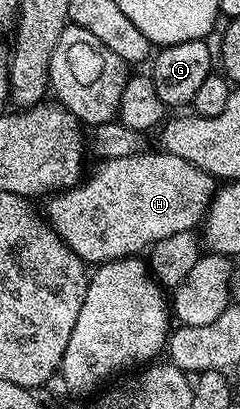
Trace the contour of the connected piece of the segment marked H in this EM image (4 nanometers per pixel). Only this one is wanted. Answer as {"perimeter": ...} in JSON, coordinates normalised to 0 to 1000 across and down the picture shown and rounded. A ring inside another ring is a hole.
{"perimeter":[[[600,372],[417,394],[383,435],[350,433],[325,450],[192,487],[188,531],[200,548],[350,645],[425,645],[592,623],[646,594],[704,577],[738,577],[738,567],[808,565],[863,531],[863,511],[896,484],[904,438],[788,401],[788,391],[754,391],[754,381],[658,374]]]}

